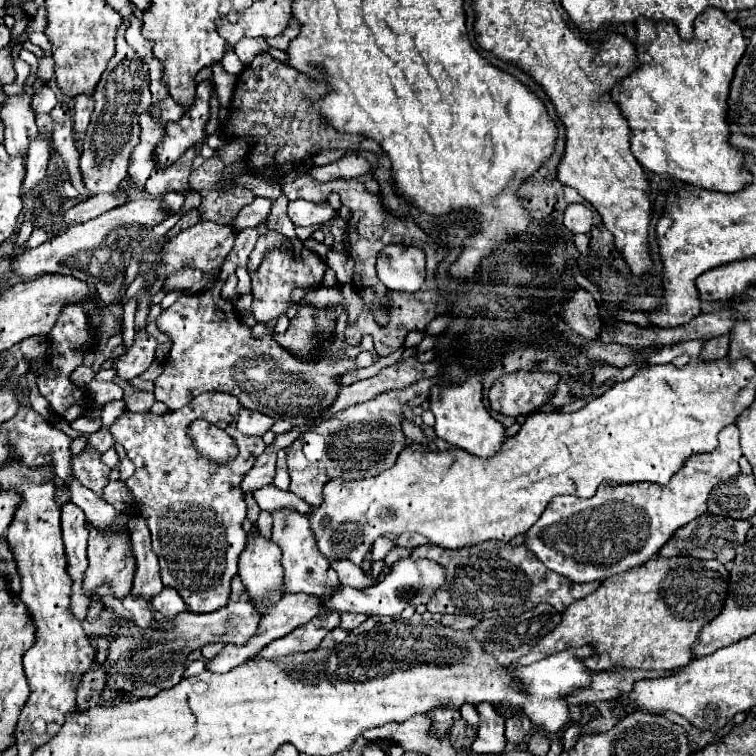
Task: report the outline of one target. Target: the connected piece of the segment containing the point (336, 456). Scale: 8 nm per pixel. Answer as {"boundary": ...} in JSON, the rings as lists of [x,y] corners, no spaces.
{"boundary":[[[442,375],[432,379],[422,379],[404,389],[380,393],[372,401],[352,405],[322,423],[310,425],[286,449],[288,471],[292,477],[290,491],[296,493],[306,503],[310,503],[312,507],[316,507],[322,505],[324,501],[322,487],[326,485],[326,481],[336,477],[346,481],[364,479],[364,477],[374,477],[384,469],[390,469],[406,445],[406,437],[400,427],[402,405],[410,405],[410,407],[420,405],[428,397],[432,385],[446,385],[446,381]]]}

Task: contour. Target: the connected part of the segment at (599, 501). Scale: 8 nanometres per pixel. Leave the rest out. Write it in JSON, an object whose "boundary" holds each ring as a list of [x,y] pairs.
{"boundary":[[[728,425],[720,431],[720,443],[712,453],[700,453],[698,457],[690,457],[674,475],[668,485],[656,485],[656,483],[628,483],[628,485],[600,485],[594,497],[580,499],[580,497],[554,497],[554,501],[548,503],[542,517],[528,529],[526,533],[526,545],[528,549],[552,571],[576,581],[576,583],[588,583],[588,581],[604,581],[606,577],[612,577],[616,573],[640,567],[648,559],[656,557],[660,547],[672,537],[676,529],[682,525],[694,521],[696,517],[706,513],[706,501],[712,491],[712,487],[724,479],[740,473],[738,459],[742,457],[740,451],[740,435],[736,425]]]}

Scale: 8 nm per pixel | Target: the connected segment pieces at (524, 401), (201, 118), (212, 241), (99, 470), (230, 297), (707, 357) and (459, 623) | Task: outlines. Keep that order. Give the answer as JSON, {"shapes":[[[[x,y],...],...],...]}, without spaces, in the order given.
{"shapes":[[[[538,369],[506,373],[488,391],[490,407],[510,417],[530,415],[552,399],[558,381],[560,375]]],[[[208,81],[198,83],[194,105],[178,121],[166,125],[164,137],[154,147],[152,153],[154,165],[158,169],[166,169],[176,159],[180,159],[180,155],[186,149],[204,143],[204,139],[208,137],[206,123],[210,119],[210,105],[208,105],[210,95],[212,95],[212,85]]],[[[200,221],[182,233],[178,233],[174,239],[170,239],[162,251],[160,251],[160,261],[156,263],[156,275],[168,277],[170,273],[182,269],[182,267],[194,267],[204,273],[218,273],[222,267],[222,261],[234,247],[234,237],[236,229],[232,225],[220,225],[214,221]]],[[[86,447],[80,455],[72,457],[72,475],[80,481],[80,485],[88,487],[100,499],[104,499],[102,491],[108,485],[110,467],[106,467],[100,457],[102,457],[100,451],[94,451],[94,449]]],[[[230,275],[228,281],[222,287],[221,297],[230,302],[235,302],[240,297],[238,291],[236,291],[236,285],[238,285],[238,277],[236,275]]],[[[722,335],[722,337],[710,339],[702,347],[700,361],[718,361],[718,359],[724,359],[726,353],[728,353],[728,335]]],[[[442,615],[440,623],[450,627],[450,629],[470,629],[470,627],[478,625],[478,619],[474,619],[474,617],[456,617],[456,615]]]]}

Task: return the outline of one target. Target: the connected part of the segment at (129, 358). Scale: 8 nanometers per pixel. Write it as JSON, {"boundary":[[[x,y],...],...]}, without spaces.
{"boundary":[[[150,281],[146,287],[146,293],[138,301],[134,347],[128,349],[126,355],[120,355],[114,359],[114,369],[120,379],[132,381],[134,377],[142,375],[154,361],[154,353],[156,353],[158,345],[156,345],[154,337],[148,337],[146,323],[148,323],[148,313],[152,307],[152,293],[158,293],[162,289],[162,285],[164,285],[164,281]]]}

